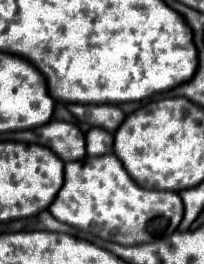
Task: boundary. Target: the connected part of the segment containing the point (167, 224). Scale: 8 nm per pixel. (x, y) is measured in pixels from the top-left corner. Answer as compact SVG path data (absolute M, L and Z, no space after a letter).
M104 154L98 158L68 162L64 170L64 186L48 210L56 220L68 226L122 246L134 246L168 238L182 220L184 204L176 192L146 190L138 186L116 154Z

